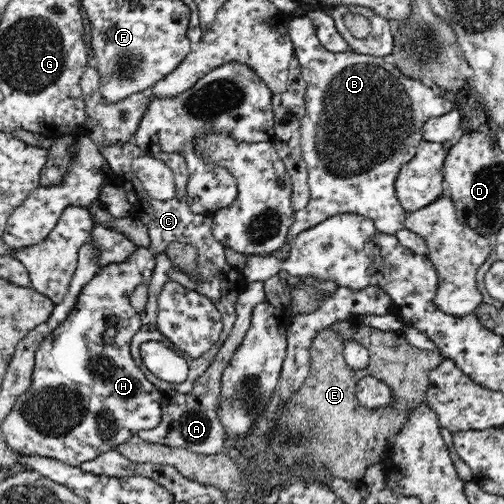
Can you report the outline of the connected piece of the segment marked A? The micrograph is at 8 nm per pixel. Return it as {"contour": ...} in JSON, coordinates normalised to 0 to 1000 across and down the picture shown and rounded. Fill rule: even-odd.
{"contour":[[[522,560],[494,562],[488,575],[472,585],[468,595],[468,621],[472,621],[472,635],[464,639],[464,651],[456,659],[456,667],[448,671],[448,679],[440,683],[433,702],[423,712],[415,730],[401,742],[385,766],[377,782],[357,782],[347,774],[335,774],[321,780],[319,812],[321,833],[312,847],[300,849],[302,853],[286,853],[276,859],[276,869],[294,879],[317,881],[323,885],[369,891],[393,901],[433,901],[446,895],[444,875],[450,873],[444,843],[437,837],[431,823],[431,813],[437,798],[438,752],[444,734],[456,724],[460,704],[488,659],[496,653],[500,639],[500,615],[504,607],[516,599],[528,597],[524,585]]]}

